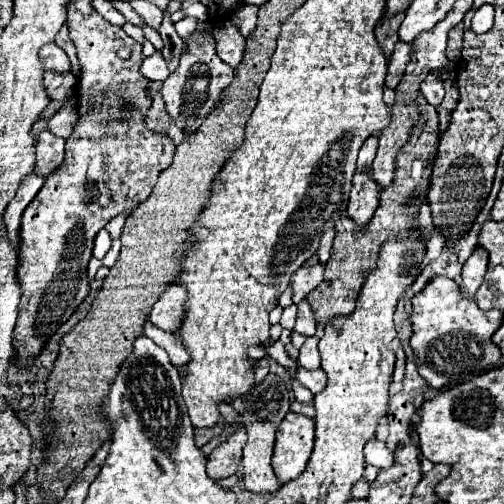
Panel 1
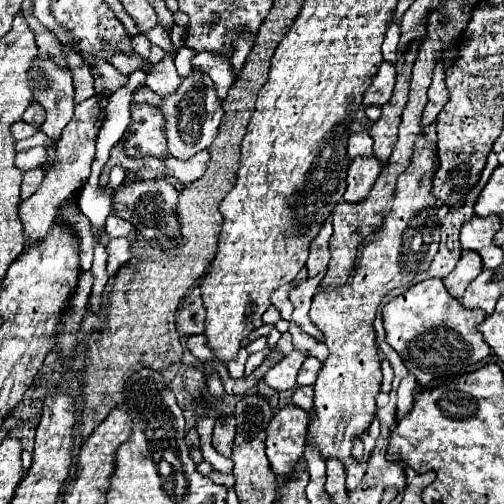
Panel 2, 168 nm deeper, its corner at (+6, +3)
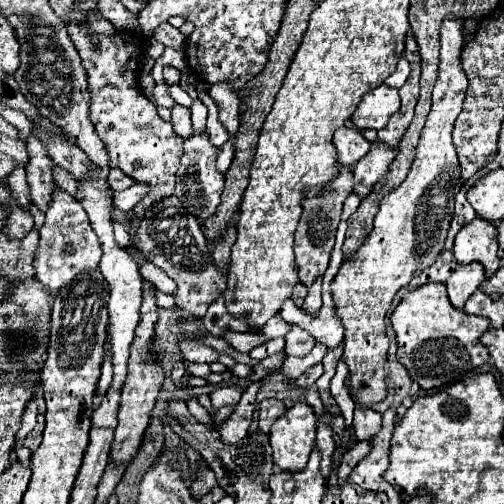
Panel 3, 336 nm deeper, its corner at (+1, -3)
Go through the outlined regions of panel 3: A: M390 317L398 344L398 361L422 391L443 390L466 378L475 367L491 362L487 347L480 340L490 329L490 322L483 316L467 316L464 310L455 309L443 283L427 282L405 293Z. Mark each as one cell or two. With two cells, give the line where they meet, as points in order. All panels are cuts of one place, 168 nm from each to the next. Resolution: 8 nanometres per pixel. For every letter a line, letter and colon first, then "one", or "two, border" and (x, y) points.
A: one

